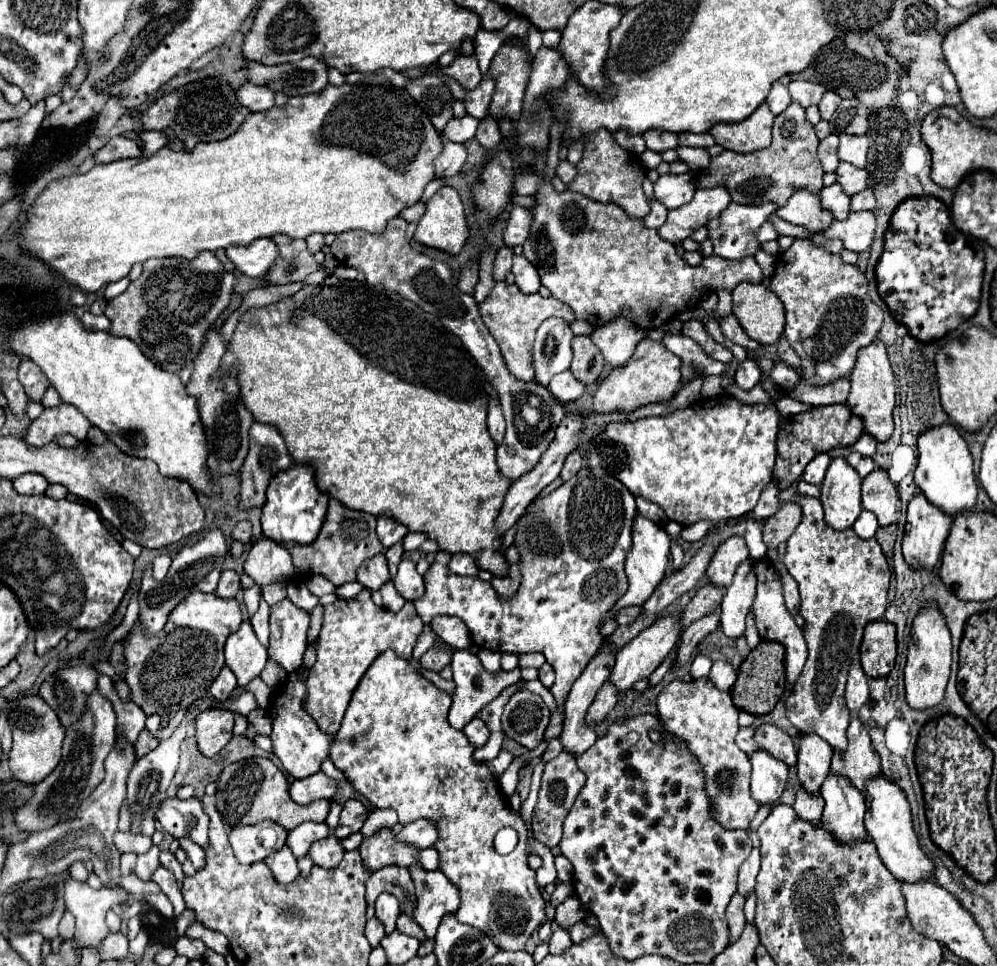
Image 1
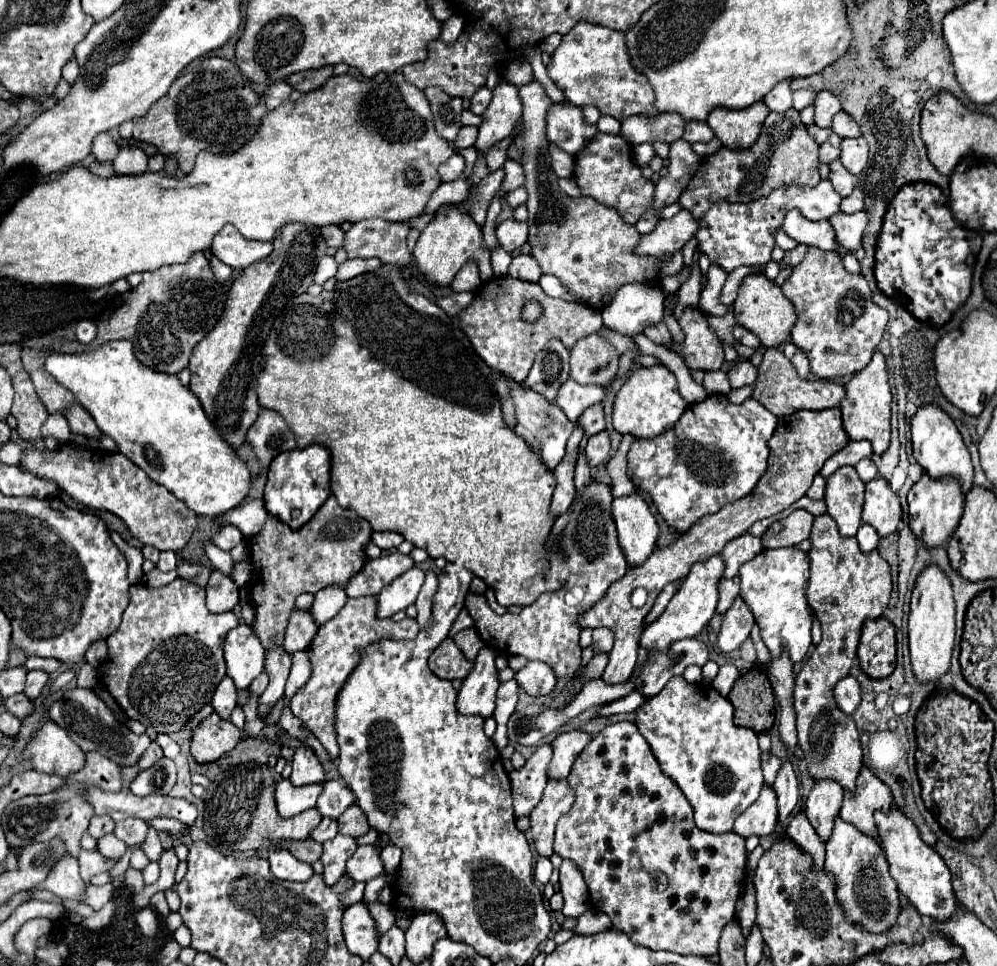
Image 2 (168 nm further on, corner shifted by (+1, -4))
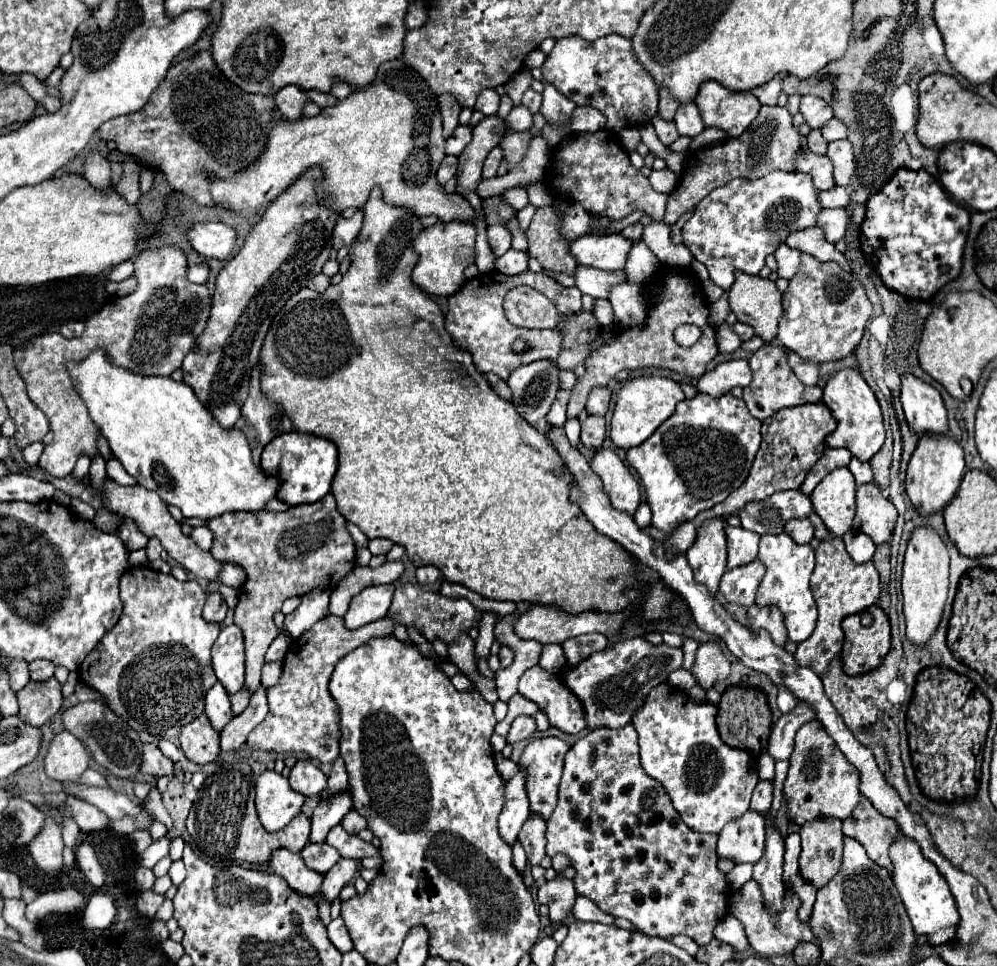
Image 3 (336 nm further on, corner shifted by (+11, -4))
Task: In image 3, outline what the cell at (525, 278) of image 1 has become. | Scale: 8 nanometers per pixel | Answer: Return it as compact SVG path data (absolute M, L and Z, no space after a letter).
M510 249L496 259L496 269L504 275L518 275L528 269L528 255L524 251Z

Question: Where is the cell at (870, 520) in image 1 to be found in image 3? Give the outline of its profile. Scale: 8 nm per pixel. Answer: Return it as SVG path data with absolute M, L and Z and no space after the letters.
M856 529L848 531L844 537L844 543L846 543L846 549L850 553L850 557L856 561L856 563L866 563L872 559L874 551L876 551L876 545L872 543L872 539Z

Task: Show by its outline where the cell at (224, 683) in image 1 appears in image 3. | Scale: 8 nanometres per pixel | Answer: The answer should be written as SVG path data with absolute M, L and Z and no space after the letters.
M216 683L208 695L206 695L206 717L210 719L212 727L216 731L222 731L226 727L226 723L234 717L232 709L230 709L230 695L226 693L226 689Z

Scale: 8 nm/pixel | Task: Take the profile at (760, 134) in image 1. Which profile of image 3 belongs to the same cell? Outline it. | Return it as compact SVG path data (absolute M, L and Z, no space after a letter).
M706 81L706 85L700 87L696 105L706 127L718 127L730 137L740 137L756 119L762 107L750 91L732 93L730 89L724 89L714 81Z

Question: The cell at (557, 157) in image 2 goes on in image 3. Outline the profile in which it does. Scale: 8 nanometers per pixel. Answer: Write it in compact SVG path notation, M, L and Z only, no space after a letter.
M514 105L506 117L506 125L512 131L528 131L532 127L532 113L524 105Z

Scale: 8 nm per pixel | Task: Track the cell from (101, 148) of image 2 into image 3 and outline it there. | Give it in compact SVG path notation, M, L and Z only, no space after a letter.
M90 153L90 157L84 163L84 177L90 181L92 187L96 189L114 189L112 181L110 181L110 163L108 159L100 157L98 153Z

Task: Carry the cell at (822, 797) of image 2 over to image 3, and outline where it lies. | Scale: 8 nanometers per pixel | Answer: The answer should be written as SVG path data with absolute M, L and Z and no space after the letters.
M812 821L802 827L800 837L800 875L816 889L822 889L840 869L840 857L844 847L842 823Z

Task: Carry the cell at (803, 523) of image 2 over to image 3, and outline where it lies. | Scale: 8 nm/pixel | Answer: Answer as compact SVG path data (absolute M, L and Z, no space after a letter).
M794 519L794 521L788 521L784 531L800 545L804 543L810 543L812 537L814 537L814 527L810 523L810 519Z

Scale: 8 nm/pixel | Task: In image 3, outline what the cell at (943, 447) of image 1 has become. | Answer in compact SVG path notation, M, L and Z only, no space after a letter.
M904 375L900 385L900 401L906 421L916 435L948 433L946 407L938 389L914 375Z

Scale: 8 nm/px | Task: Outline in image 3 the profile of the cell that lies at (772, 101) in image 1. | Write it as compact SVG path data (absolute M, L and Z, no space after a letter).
M776 75L772 81L768 81L768 83L760 85L760 87L756 87L756 89L752 89L752 93L758 97L758 101L762 105L776 105L780 91L782 91L782 77L780 75Z

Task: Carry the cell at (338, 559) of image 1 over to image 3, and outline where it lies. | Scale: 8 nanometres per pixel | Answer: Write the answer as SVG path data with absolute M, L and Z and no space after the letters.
M330 493L316 503L298 505L284 513L224 513L208 521L208 529L214 535L210 553L216 561L240 565L248 573L248 581L240 589L234 623L244 633L246 687L254 693L260 687L264 655L278 633L274 613L288 597L302 597L316 587L332 591L354 569L356 547Z

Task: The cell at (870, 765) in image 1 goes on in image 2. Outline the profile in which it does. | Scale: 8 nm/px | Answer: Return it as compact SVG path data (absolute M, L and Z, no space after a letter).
M862 765L862 773L858 775L854 793L844 791L840 817L844 821L856 825L860 831L874 835L878 839L872 815L878 809L888 811L890 807L892 807L890 787L884 781L880 781L866 765Z

